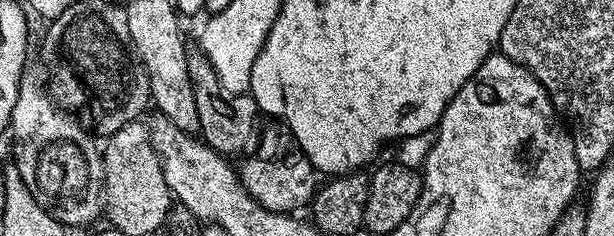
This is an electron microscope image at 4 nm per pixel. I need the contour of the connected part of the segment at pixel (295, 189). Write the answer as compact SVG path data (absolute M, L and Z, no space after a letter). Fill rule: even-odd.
M277 127L270 128L261 137L256 155L250 156L244 164L239 164L238 174L246 193L250 193L250 197L254 197L258 205L271 211L296 213L299 212L296 211L299 207L307 208L311 204L312 197L318 190L318 182L316 183L318 172L312 162L300 152L284 155L288 151L288 143L290 147L290 135L287 130Z

